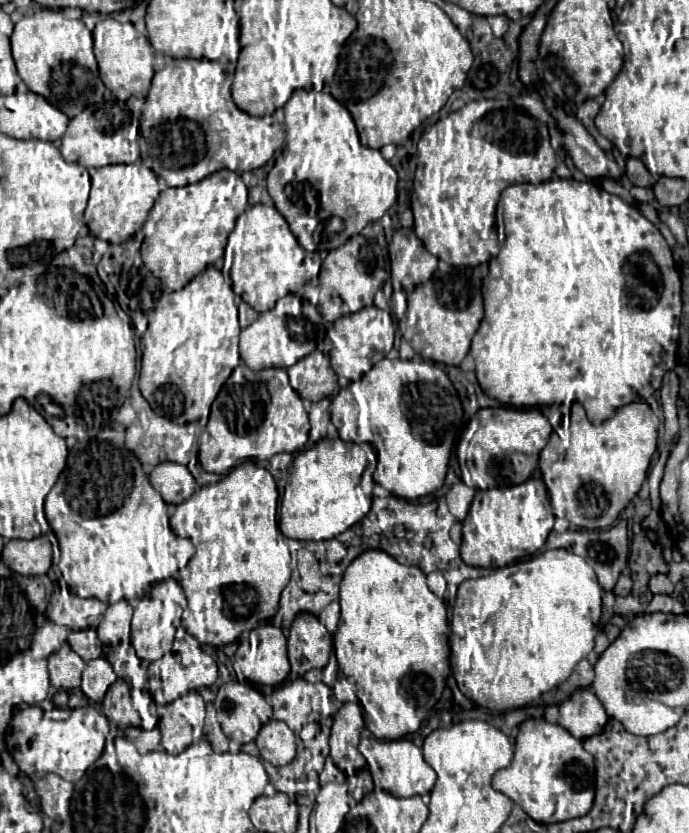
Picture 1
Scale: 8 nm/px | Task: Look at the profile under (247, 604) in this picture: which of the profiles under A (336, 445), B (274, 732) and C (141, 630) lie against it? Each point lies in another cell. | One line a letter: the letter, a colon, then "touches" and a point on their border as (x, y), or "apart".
A: touches (277, 511)
B: apart
C: touches (183, 593)

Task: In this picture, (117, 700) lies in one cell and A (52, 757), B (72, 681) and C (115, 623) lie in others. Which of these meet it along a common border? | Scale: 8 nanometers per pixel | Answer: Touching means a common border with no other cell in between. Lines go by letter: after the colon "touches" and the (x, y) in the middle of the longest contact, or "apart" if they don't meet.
A: touches (105, 717)
B: apart
C: apart

